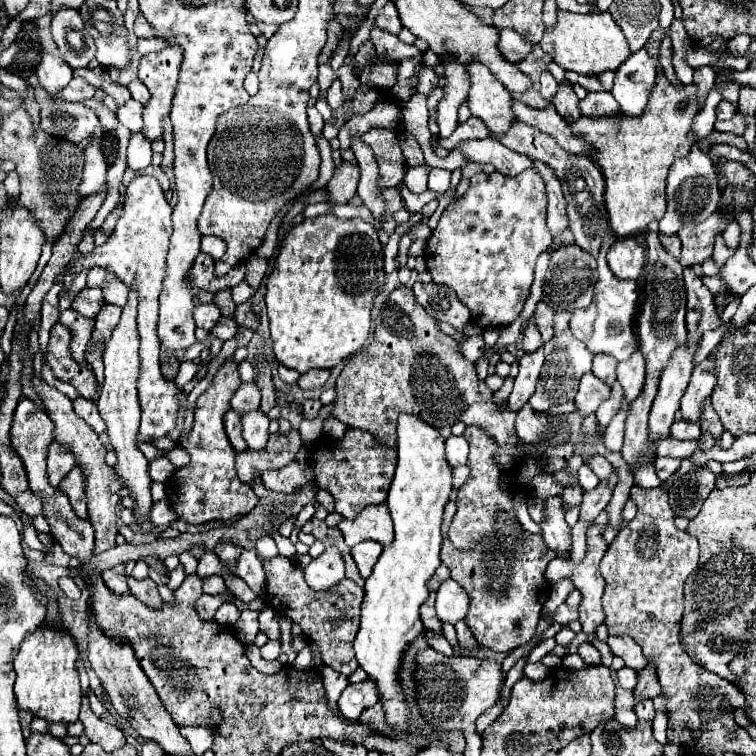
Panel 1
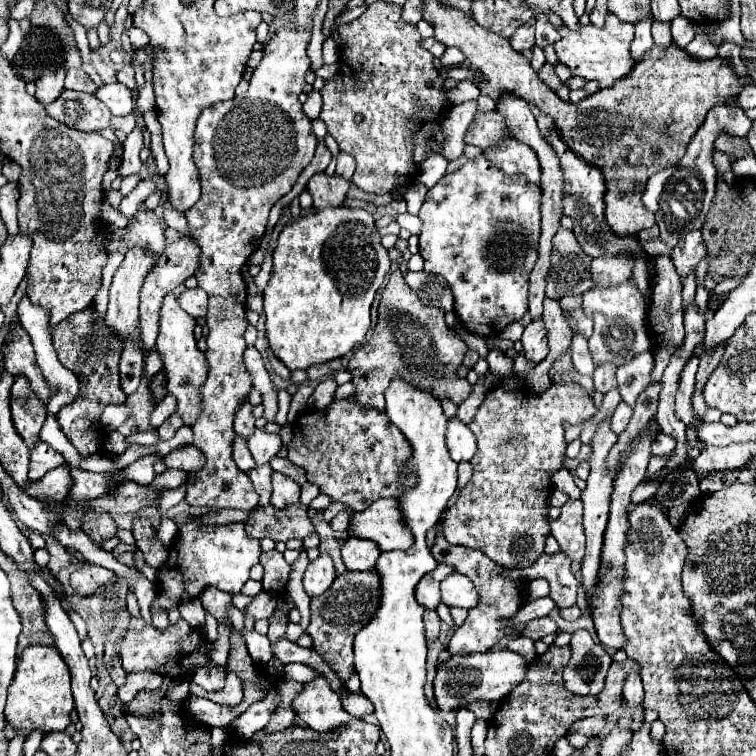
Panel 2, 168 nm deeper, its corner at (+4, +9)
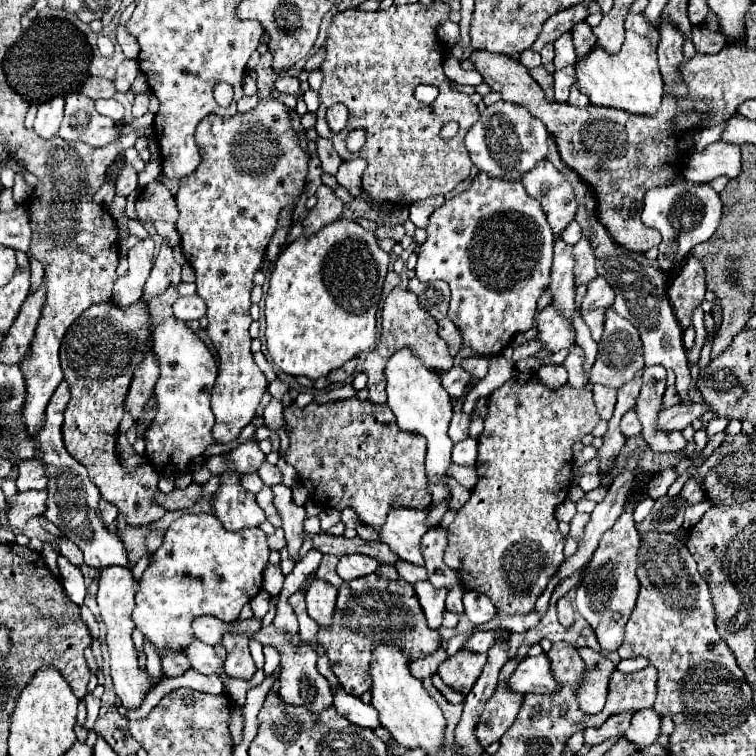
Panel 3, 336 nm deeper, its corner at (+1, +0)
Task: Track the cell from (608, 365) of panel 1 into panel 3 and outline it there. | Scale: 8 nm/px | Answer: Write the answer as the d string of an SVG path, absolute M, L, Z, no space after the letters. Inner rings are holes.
M592 385L592 391L594 391L594 403L596 403L600 419L610 421L614 403L616 403L616 389L610 389L604 385Z

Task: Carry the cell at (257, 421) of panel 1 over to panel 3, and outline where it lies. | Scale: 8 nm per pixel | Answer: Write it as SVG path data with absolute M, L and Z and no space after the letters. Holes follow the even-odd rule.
M264 463L262 469L258 471L260 479L264 481L264 485L268 487L274 487L278 483L282 483L282 471L276 467L276 465L270 465L270 463Z

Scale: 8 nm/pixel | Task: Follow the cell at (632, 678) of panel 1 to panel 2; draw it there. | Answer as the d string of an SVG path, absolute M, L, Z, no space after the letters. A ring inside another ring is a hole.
M637 672L627 674L627 678L623 682L623 696L625 696L629 708L637 708L643 702L643 686L641 686Z

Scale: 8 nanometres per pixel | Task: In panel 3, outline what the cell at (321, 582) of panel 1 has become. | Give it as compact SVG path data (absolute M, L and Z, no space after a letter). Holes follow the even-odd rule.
M314 579L306 593L306 607L310 619L314 619L320 627L332 625L332 615L336 607L336 589L330 585L324 585L324 581Z

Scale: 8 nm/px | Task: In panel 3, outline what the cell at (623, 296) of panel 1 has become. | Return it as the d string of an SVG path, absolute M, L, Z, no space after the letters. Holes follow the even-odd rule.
M610 307L606 311L604 335L598 343L598 357L594 361L594 367L590 369L590 383L600 383L618 389L620 385L630 381L630 377L634 377L634 373L642 367L644 367L644 357L642 357L642 341L638 329Z

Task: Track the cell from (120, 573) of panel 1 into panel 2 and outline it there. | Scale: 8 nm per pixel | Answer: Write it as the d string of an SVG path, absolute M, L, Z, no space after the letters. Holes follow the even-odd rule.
M109 514L103 516L85 516L83 518L83 532L95 542L103 544L105 540L111 540L117 534L117 524Z

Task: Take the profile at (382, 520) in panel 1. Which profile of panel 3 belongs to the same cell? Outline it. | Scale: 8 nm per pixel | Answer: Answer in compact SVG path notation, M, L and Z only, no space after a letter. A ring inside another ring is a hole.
M396 509L390 513L386 525L380 529L380 541L386 543L400 559L414 565L424 565L420 539L426 531L426 511Z

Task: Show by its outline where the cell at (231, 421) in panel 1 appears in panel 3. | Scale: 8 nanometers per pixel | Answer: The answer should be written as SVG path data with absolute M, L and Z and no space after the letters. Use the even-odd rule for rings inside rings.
M250 473L250 475L246 475L246 477L242 477L242 481L240 481L240 483L242 483L242 487L244 487L246 491L250 491L250 493L254 493L254 495L258 493L258 489L262 489L262 487L264 487L262 479L260 479L258 475L252 475L252 473Z

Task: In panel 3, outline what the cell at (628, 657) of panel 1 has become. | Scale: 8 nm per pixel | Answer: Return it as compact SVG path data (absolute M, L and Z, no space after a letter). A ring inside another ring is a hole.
M626 507L626 511L618 517L618 521L602 535L598 549L588 561L580 587L576 591L576 609L594 629L598 643L604 651L616 651L624 639L624 625L630 619L636 599L638 599L638 577L636 577L636 551L640 547L640 537L632 519L634 509Z

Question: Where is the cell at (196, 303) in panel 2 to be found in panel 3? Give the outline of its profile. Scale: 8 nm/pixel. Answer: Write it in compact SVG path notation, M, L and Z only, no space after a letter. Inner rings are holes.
M198 295L190 297L180 297L174 305L174 317L180 321L190 321L190 319L200 319L206 313L206 303Z

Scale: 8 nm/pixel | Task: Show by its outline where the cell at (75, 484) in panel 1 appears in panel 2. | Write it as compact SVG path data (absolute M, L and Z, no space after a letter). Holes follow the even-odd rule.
M59 466L51 472L47 472L47 476L43 476L43 480L33 482L33 486L27 490L29 496L35 496L37 500L45 498L45 500L65 500L71 492L73 486L73 478L67 466Z

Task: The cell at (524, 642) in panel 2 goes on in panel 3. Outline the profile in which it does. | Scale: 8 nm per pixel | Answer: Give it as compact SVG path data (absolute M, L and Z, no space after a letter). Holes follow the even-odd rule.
M515 657L510 658L506 665L502 667L496 691L486 701L484 711L478 717L476 739L482 745L482 749L492 745L494 741L500 741L502 735L510 729L510 725L514 723L514 719L520 711L523 695L512 692L507 685L508 677L514 673L519 662L520 660Z

